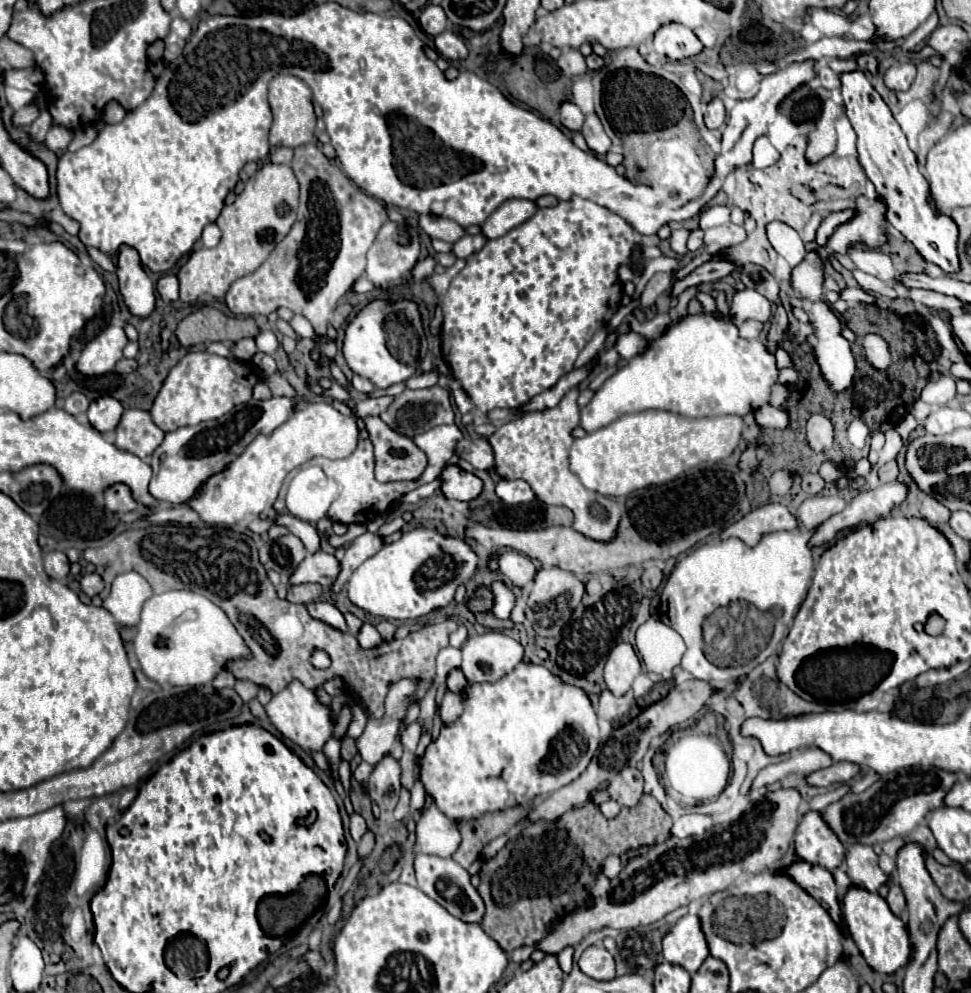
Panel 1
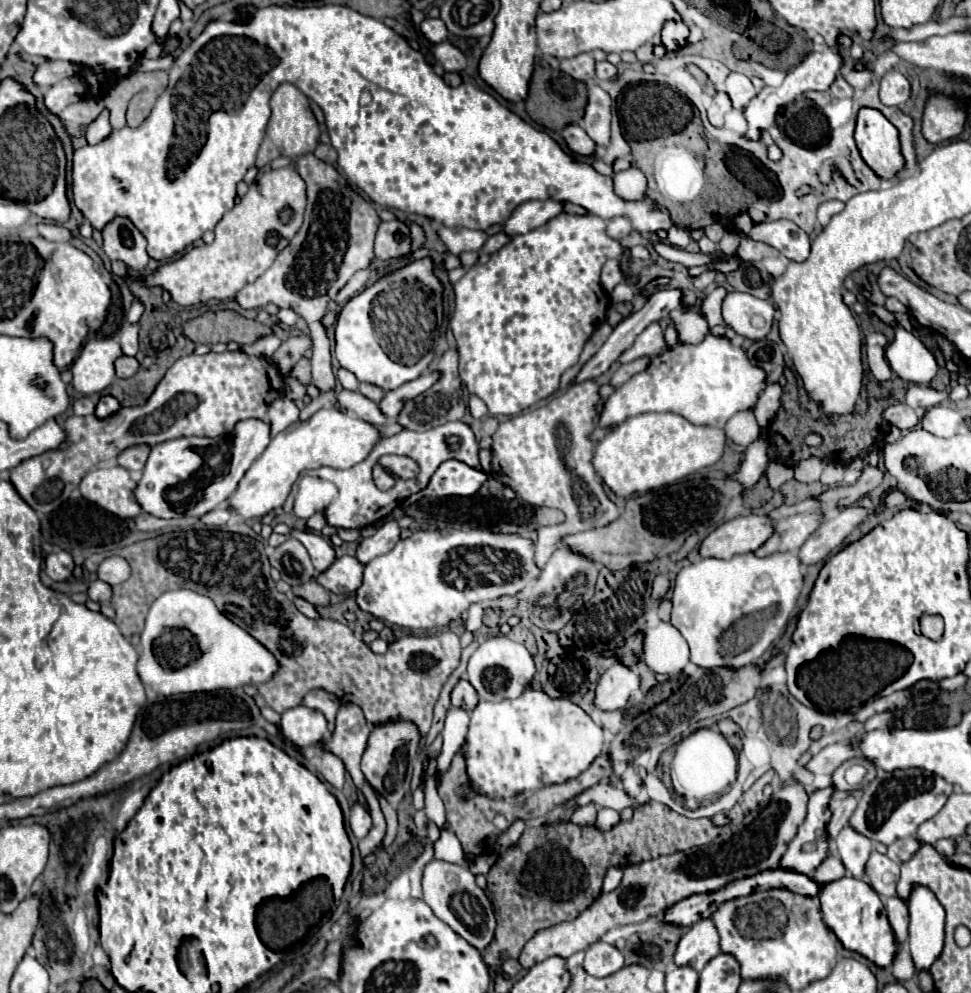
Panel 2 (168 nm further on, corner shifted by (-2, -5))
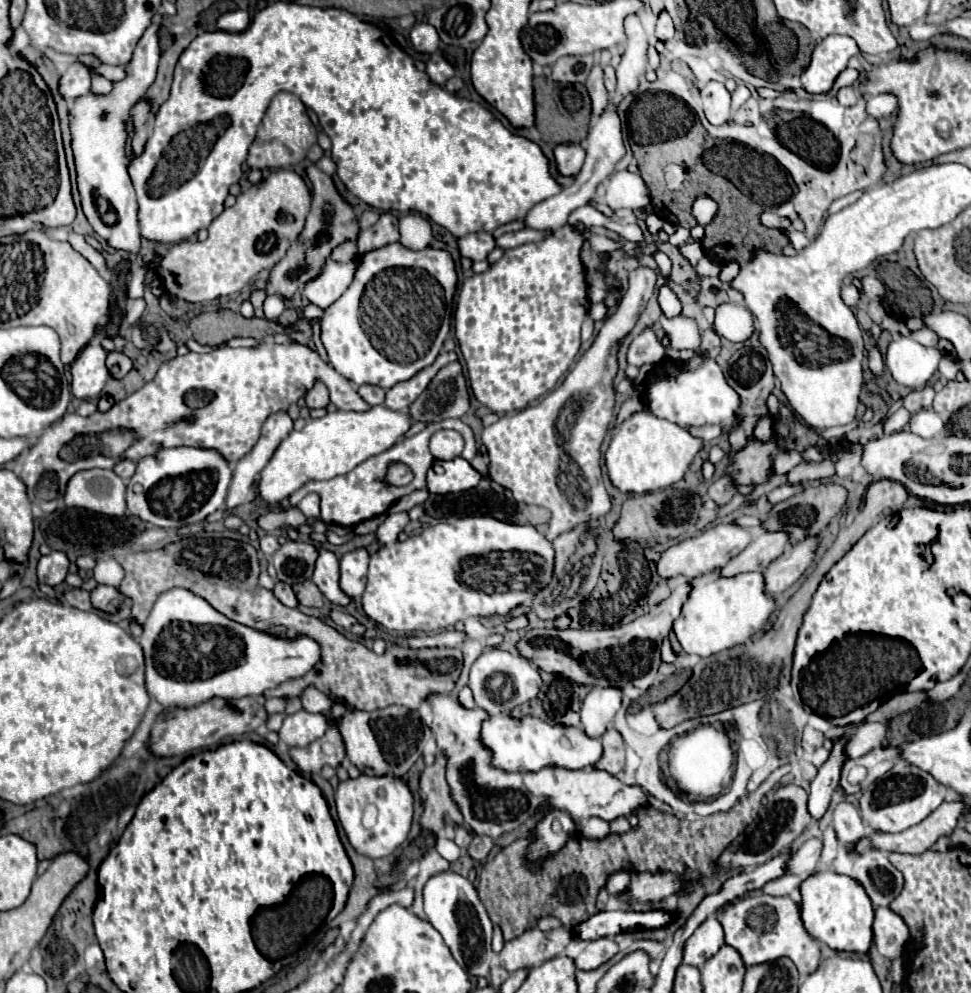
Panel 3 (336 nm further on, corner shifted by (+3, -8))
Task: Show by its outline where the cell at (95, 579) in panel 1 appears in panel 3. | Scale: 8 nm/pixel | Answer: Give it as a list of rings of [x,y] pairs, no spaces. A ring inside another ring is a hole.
[[[97,585],[91,591],[91,603],[93,603],[95,609],[107,611],[107,613],[115,613],[119,609],[119,605],[123,603],[123,595],[119,595],[119,591],[115,587]]]

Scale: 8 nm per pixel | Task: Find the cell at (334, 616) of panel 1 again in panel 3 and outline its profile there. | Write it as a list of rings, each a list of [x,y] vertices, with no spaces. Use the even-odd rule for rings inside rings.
[[[277,583],[275,589],[273,589],[273,593],[275,593],[275,597],[277,597],[283,605],[287,605],[287,607],[297,607],[297,605],[299,605],[299,601],[297,601],[291,585],[287,585],[287,583]]]

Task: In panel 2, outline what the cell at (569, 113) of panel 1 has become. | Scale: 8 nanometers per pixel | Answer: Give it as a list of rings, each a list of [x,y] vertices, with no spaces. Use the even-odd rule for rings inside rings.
[[[570,124],[562,130],[562,138],[566,142],[566,146],[574,152],[574,154],[580,154],[584,158],[590,158],[594,156],[596,152],[596,142],[578,126],[578,124]]]

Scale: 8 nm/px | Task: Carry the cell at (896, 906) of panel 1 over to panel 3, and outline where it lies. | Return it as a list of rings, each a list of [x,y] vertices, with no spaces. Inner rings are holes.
[[[877,907],[875,909],[875,923],[873,923],[873,945],[875,949],[889,957],[901,957],[905,953],[905,947],[909,943],[909,927],[907,923],[889,907]]]

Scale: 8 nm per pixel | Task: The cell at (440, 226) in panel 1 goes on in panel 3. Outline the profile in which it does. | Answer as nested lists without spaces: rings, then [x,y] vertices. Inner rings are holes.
[[[469,233],[463,237],[457,237],[457,247],[461,257],[483,261],[489,255],[489,251],[495,247],[495,239],[489,233]]]

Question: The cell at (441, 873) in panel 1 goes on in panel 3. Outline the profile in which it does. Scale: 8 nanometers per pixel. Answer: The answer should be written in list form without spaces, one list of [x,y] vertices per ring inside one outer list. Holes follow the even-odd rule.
[[[451,869],[435,873],[429,877],[429,881],[423,887],[423,907],[425,907],[425,915],[427,915],[429,923],[443,935],[455,961],[469,975],[487,977],[491,961],[495,957],[491,951],[493,923],[481,903],[481,899],[477,897],[473,883],[459,873],[453,873]]]

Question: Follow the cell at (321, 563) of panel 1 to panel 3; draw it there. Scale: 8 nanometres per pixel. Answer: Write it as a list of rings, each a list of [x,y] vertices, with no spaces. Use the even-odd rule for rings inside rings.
[[[357,549],[351,553],[345,553],[341,559],[341,591],[355,599],[363,595],[365,583],[367,583],[367,563],[369,563],[370,555],[367,549]]]

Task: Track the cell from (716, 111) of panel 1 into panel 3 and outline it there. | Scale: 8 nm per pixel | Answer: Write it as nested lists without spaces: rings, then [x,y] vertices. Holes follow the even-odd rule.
[[[711,81],[701,89],[705,117],[711,125],[725,125],[731,117],[731,95],[723,83]]]

